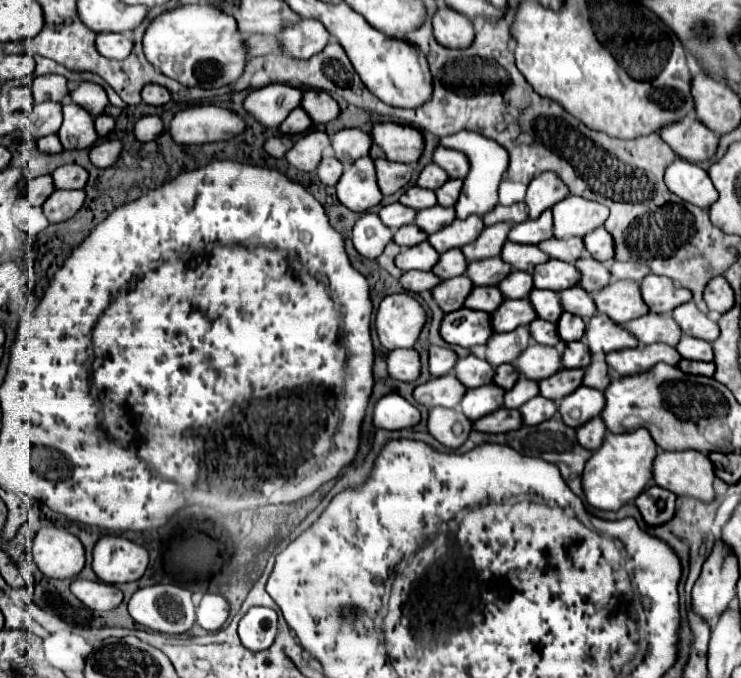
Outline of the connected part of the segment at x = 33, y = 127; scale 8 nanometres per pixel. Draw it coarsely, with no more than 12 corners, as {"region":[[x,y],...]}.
{"region":[[58,102],[36,104],[28,116],[34,138],[56,134],[62,124]]}

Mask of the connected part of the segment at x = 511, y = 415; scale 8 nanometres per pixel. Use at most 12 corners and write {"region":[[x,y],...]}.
{"region":[[498,408],[478,422],[474,430],[510,432],[522,426],[518,410]]}

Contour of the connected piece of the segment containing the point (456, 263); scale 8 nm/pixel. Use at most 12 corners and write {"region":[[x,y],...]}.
{"region":[[458,248],[448,250],[432,268],[448,280],[466,274],[468,260]]}

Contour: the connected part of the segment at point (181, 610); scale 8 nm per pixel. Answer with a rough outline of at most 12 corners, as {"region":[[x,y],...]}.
{"region":[[176,584],[136,590],[128,612],[156,632],[194,626],[192,592]]}

